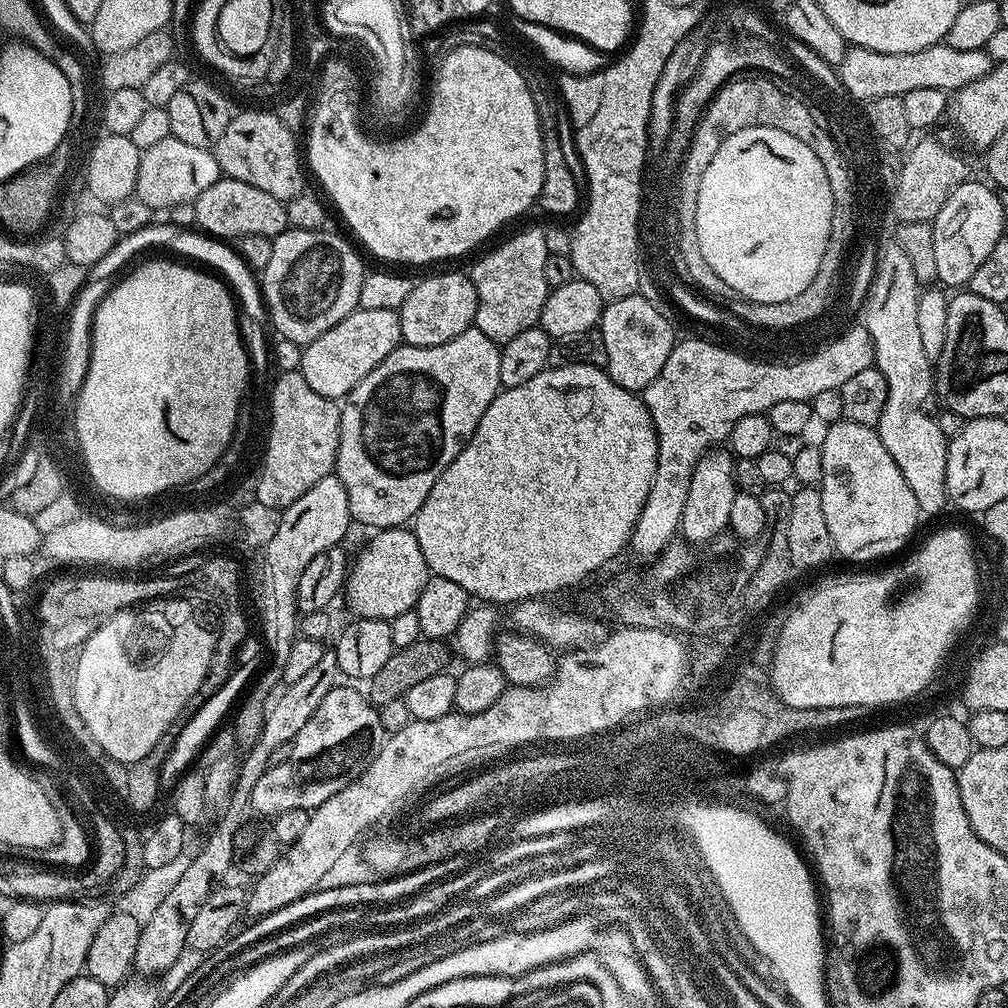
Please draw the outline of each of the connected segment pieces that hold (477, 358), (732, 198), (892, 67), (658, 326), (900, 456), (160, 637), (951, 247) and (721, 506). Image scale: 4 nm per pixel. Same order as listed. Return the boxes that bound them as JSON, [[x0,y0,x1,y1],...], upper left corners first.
[[334,326,502,530],[697,126,832,304],[838,42,994,101],[598,296,678,394],[862,243,949,517],[74,598,216,763],[931,182,1006,290],[679,450,738,546]]

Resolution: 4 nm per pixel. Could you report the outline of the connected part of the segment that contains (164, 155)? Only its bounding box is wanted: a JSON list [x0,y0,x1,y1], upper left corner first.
[134,135,221,210]

